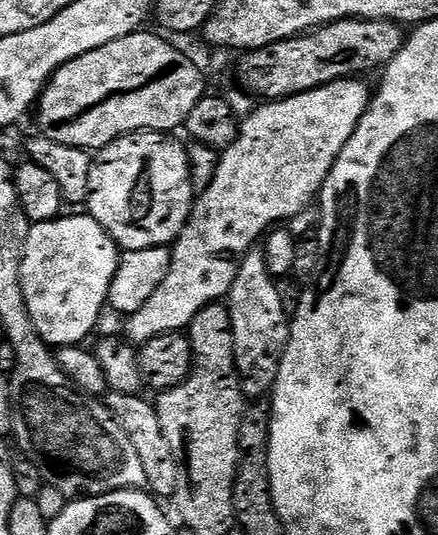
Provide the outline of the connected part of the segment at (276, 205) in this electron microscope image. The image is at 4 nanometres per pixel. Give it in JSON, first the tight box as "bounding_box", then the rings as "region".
{"bounding_box":[126,76,372,344],"region":[[[352,76],[339,78],[316,90],[306,90],[304,94],[295,94],[292,98],[256,105],[249,116],[242,119],[237,141],[228,150],[222,151],[220,158],[223,159],[215,170],[215,179],[208,184],[207,191],[200,198],[198,195],[194,199],[190,219],[173,243],[171,267],[165,280],[157,292],[153,292],[153,296],[141,304],[139,311],[126,319],[126,341],[142,344],[153,340],[158,334],[186,331],[207,306],[226,299],[239,271],[239,263],[256,243],[276,224],[286,223],[283,222],[286,218],[297,217],[310,202],[312,205],[316,201],[319,191],[323,189],[323,181],[353,136],[357,124],[371,105],[372,97],[372,91],[367,91],[363,80]]]}

